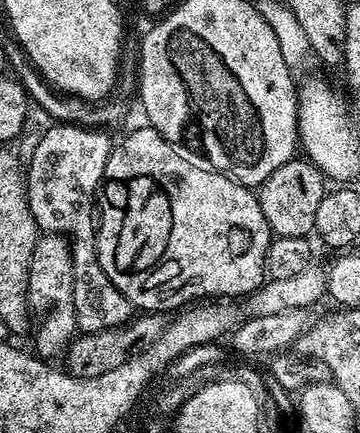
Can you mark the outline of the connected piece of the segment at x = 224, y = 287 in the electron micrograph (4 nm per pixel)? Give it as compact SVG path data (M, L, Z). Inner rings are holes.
M151 126L136 128L124 144L117 143L113 147L110 158L104 167L104 183L98 193L98 227L96 228L96 261L106 270L106 278L118 286L118 290L132 304L133 309L144 314L169 314L168 312L183 309L193 302L203 301L205 298L236 298L247 297L249 292L255 292L266 280L266 254L274 239L268 229L266 218L262 218L262 206L257 193L251 187L239 184L223 172L214 172L203 163L195 164L177 145L171 144L158 129ZM168 231L168 241L164 244L164 253L160 256L160 232Z

